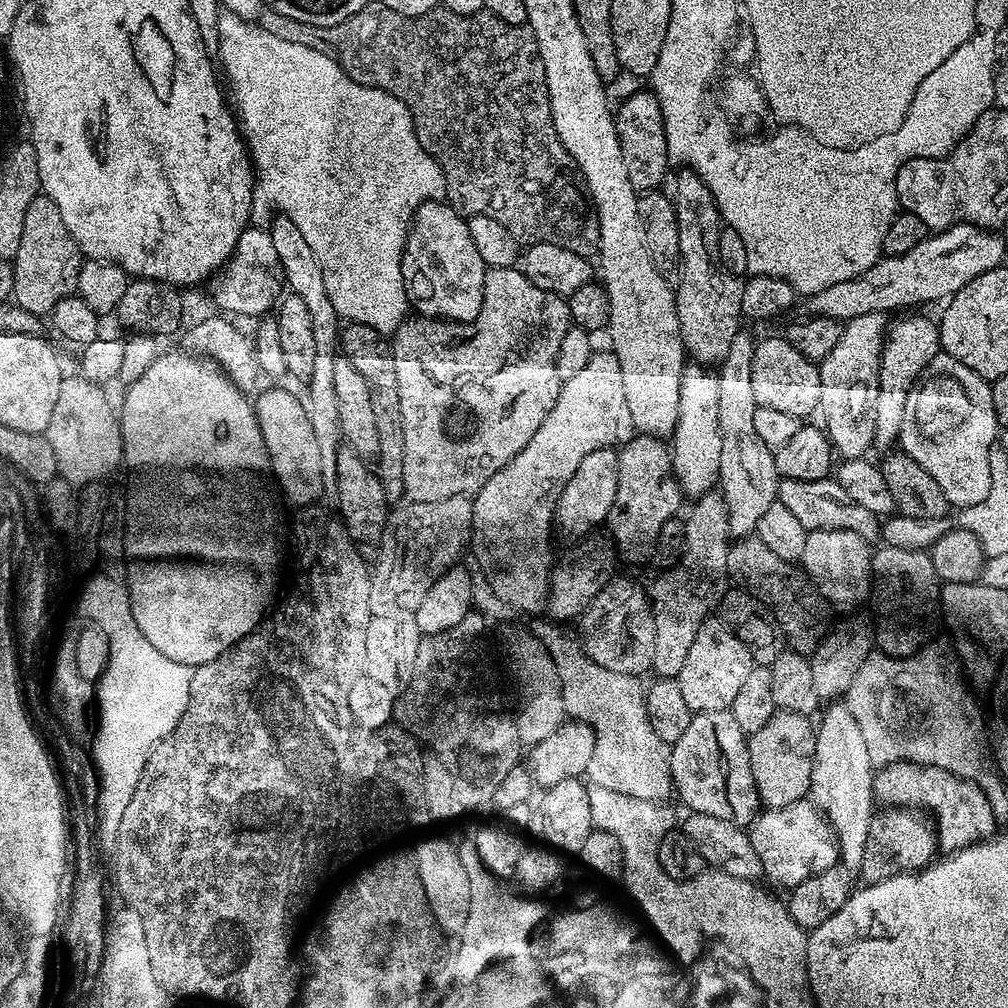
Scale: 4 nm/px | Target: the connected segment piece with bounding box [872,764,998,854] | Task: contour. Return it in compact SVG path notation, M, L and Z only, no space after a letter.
M888 764L873 775L872 787L875 799L885 800L885 805L932 812L936 819L934 833L941 853L951 854L971 844L979 844L997 831L994 810L990 810L984 791L969 780L951 776L938 766L927 768L921 764Z

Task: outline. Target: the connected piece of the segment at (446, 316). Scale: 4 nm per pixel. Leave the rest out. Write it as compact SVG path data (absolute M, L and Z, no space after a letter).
M433 198L421 202L412 215L408 236L404 239L404 253L400 259L405 289L429 308L429 313L448 322L463 322L478 318L484 301L484 274L486 265L470 238L467 219L451 204Z

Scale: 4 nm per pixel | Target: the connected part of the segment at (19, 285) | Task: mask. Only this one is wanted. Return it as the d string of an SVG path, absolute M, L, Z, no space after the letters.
M43 192L36 195L26 208L22 222L21 241L16 255L11 257L12 296L14 303L27 312L51 313L53 305L63 296L76 291L76 279L82 263L82 253L76 240L66 229L54 200Z

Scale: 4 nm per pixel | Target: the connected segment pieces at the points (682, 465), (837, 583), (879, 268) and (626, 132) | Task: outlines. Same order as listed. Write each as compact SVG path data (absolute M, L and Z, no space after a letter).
M699 362L685 363L678 402L678 422L670 436L672 470L685 497L695 498L717 483L722 458L722 426L718 422L718 375Z
M818 528L809 531L802 557L802 567L825 601L836 604L852 604L869 595L872 579L872 558L869 541L849 528Z
M956 224L953 228L929 234L922 242L918 242L918 246L914 246L914 250L906 250L906 254L884 256L865 272L859 272L854 278L846 278L846 282L837 282L835 286L826 286L826 290L807 293L795 305L794 312L800 318L825 316L841 322L874 312L892 314L895 308L908 310L911 309L908 308L911 304L924 304L927 300L943 301L945 298L951 298L958 290L962 290L962 286L966 286L966 282L978 278L978 274L986 274L986 270L1001 267L1004 263L1004 240L1000 234L986 228L978 228L974 224Z
M651 90L632 92L614 112L618 146L622 146L622 163L626 166L626 174L636 187L637 193L650 192L661 187L660 184L668 176L670 157L666 146L666 130L662 118L662 106L656 93Z

